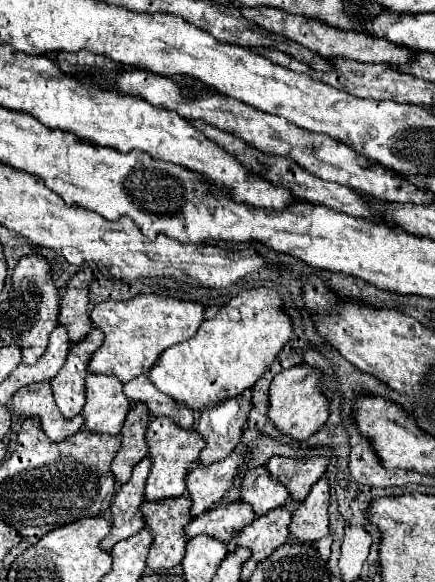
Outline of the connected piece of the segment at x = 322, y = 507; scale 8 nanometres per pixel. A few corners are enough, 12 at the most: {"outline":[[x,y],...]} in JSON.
{"outline":[[320,477],[292,517],[290,533],[312,543],[330,533],[328,477]]}

